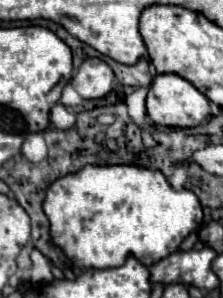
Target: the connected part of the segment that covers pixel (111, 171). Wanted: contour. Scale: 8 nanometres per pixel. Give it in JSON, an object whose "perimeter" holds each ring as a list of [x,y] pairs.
{"perimeter":[[[84,166],[76,174],[58,178],[46,192],[44,212],[50,220],[52,242],[76,262],[78,268],[114,268],[132,254],[150,266],[174,250],[202,224],[202,206],[192,190],[174,190],[162,172],[138,166]]]}

